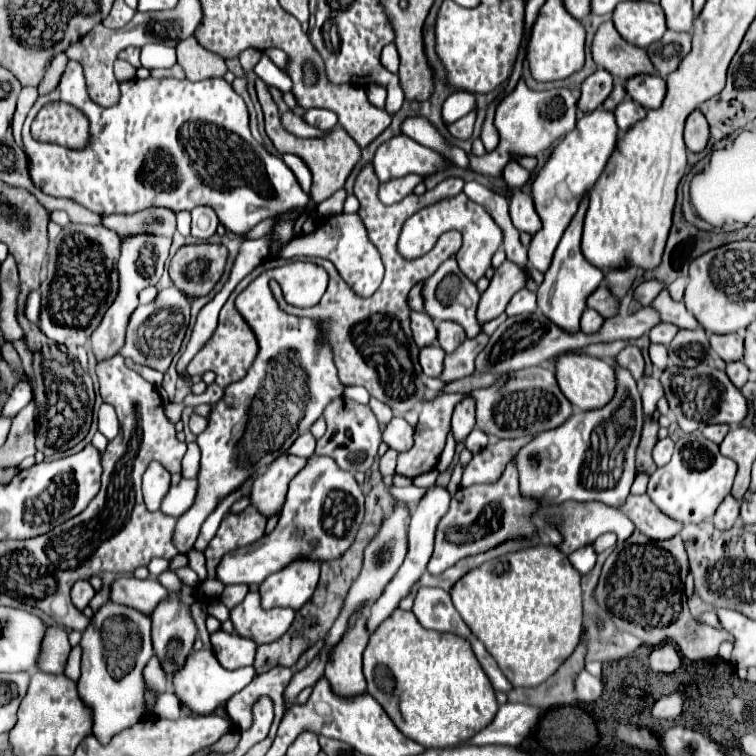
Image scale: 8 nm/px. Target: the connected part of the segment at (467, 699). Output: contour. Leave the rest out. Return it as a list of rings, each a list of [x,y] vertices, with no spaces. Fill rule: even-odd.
[[[400,608],[370,634],[370,642],[364,650],[364,676],[368,692],[380,702],[396,728],[424,748],[452,748],[466,742],[466,738],[472,738],[482,726],[488,726],[498,710],[494,688],[480,670],[470,644],[454,634],[424,630],[412,612]]]

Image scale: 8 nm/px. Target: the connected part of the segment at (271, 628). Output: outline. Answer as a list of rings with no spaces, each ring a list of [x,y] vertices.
[[[248,592],[248,596],[230,610],[230,620],[240,636],[250,638],[256,644],[266,644],[278,640],[290,628],[294,614],[292,608],[262,610],[260,594]]]

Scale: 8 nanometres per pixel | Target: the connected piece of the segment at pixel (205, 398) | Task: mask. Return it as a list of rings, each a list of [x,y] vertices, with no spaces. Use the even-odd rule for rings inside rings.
[[[254,268],[254,272],[248,274],[248,276],[234,288],[234,292],[230,294],[228,302],[226,302],[224,308],[220,310],[220,322],[218,322],[218,328],[216,328],[214,336],[208,340],[208,344],[206,344],[206,346],[194,356],[194,360],[191,360],[190,364],[188,364],[186,370],[188,374],[204,374],[207,371],[212,371],[216,374],[216,380],[206,388],[204,394],[200,394],[200,396],[190,394],[190,396],[184,400],[184,404],[188,404],[188,406],[198,406],[198,404],[210,404],[210,406],[214,406],[214,402],[218,402],[218,400],[222,398],[224,388],[226,388],[228,384],[236,382],[236,380],[242,380],[242,378],[246,376],[248,368],[252,366],[252,362],[254,362],[254,358],[256,358],[256,354],[254,354],[254,342],[256,342],[256,338],[254,338],[254,332],[250,330],[250,326],[244,322],[244,318],[242,318],[240,312],[236,310],[234,298],[258,276],[258,272],[260,272],[260,270]]]

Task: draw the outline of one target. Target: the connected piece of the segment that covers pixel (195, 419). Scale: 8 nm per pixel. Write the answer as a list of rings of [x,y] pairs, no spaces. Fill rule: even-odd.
[[[192,414],[190,416],[190,432],[194,434],[194,436],[198,436],[200,432],[204,432],[206,430],[206,426],[208,426],[208,420],[204,418],[204,416],[198,416],[198,414]]]

